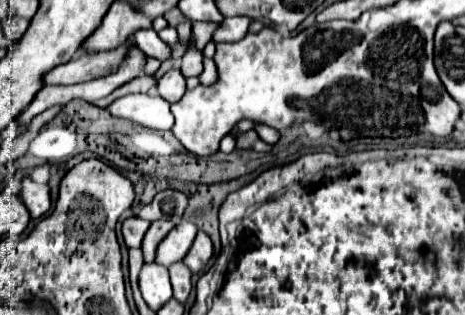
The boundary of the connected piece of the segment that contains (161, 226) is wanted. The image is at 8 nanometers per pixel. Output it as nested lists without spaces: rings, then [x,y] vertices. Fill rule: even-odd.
[[[153,221],[149,231],[145,233],[145,239],[143,239],[143,255],[145,255],[145,263],[153,263],[155,261],[155,253],[157,253],[157,247],[159,243],[167,237],[167,233],[173,229],[173,221]]]

